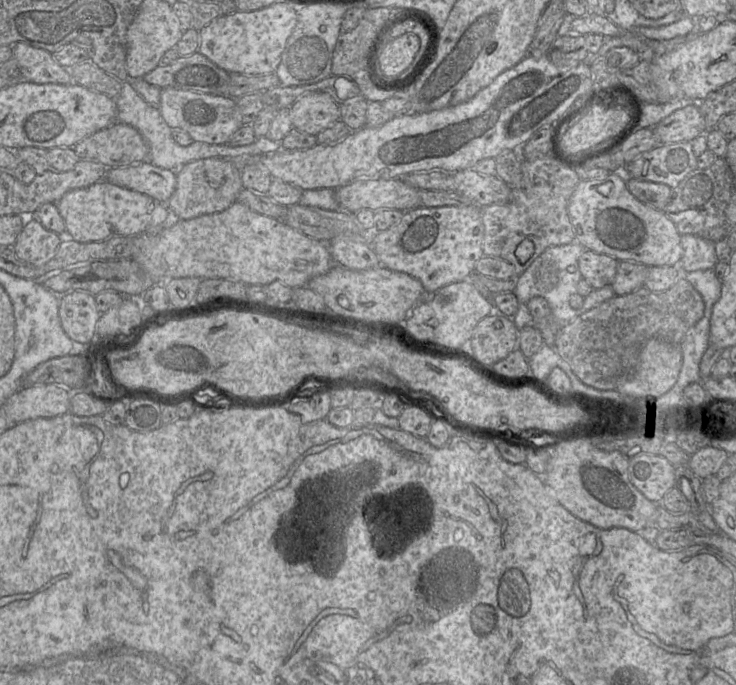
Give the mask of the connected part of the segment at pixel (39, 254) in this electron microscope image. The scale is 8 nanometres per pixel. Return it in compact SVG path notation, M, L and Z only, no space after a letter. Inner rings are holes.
M20 213L23 229L12 249L16 257L32 265L42 265L56 253L61 236L47 230L39 220L32 218L32 213Z

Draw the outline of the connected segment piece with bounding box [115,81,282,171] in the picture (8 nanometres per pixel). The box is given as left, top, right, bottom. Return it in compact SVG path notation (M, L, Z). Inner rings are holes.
M128 81L121 83L122 89L116 103L116 121L134 127L145 139L148 147L148 161L153 165L177 171L183 165L206 158L235 158L241 155L264 155L275 153L282 149L281 142L272 141L266 136L258 137L253 143L245 146L230 146L227 144L209 144L193 141L188 146L179 145L172 137L172 128L165 122L160 111L149 105L131 86Z

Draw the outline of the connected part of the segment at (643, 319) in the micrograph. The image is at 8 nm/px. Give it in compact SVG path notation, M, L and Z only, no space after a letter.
M682 275L671 288L663 292L652 292L642 286L632 293L615 295L578 316L559 331L558 321L546 299L533 297L527 307L544 343L555 348L584 384L598 390L616 390L634 369L646 341L657 338L680 344L687 332L703 317L705 304L701 294Z

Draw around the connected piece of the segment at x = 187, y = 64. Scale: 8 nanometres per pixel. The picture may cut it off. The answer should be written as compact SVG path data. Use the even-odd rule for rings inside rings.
M196 51L189 56L180 56L166 66L157 66L143 79L160 88L227 95L230 74Z

